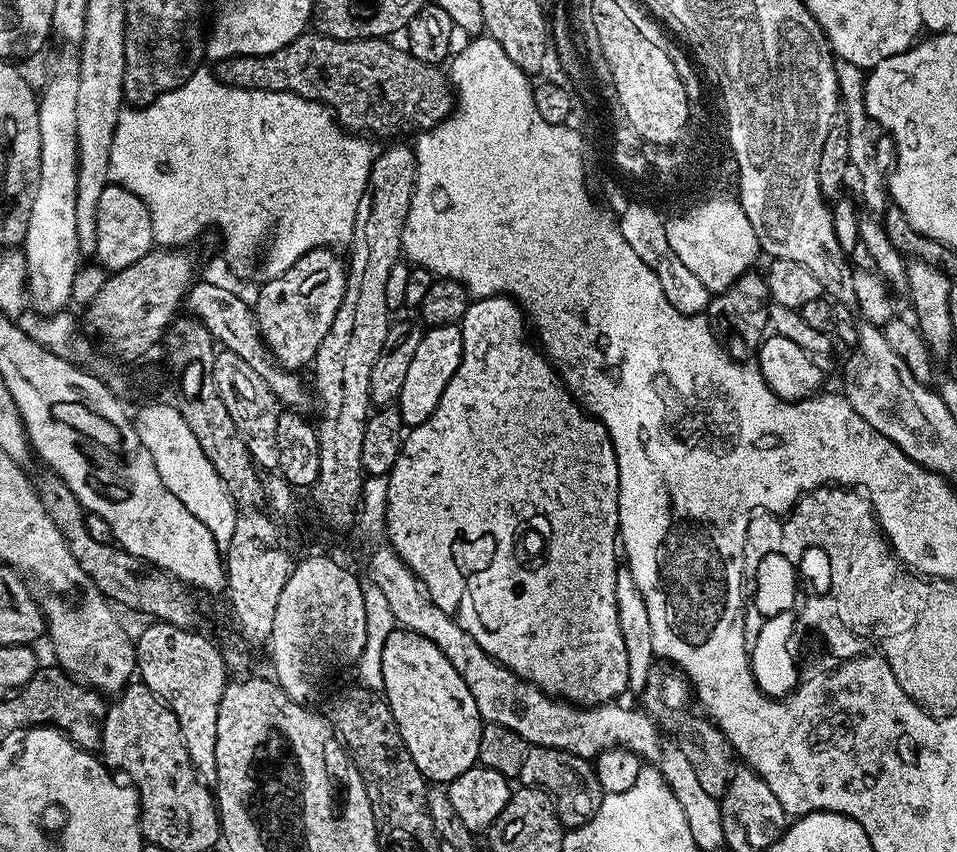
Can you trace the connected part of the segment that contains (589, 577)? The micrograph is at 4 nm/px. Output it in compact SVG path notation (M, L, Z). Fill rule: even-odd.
M486 296L473 299L469 303L466 314L459 324L437 324L425 331L422 342L418 342L418 351L415 352L414 358L410 362L410 367L402 386L402 394L398 401L398 407L405 425L420 425L413 432L411 429L405 435L402 450L394 462L392 471L387 475L388 522L386 525L386 540L390 547L402 558L402 562L406 562L406 566L410 566L410 570L414 570L414 574L427 586L433 602L442 610L446 610L446 614L450 614L452 619L458 622L458 626L462 626L462 630L466 630L466 634L470 634L470 638L474 638L474 642L478 642L478 646L482 646L482 650L486 650L486 654L493 656L500 664L506 665L520 679L529 680L532 684L536 684L543 692L548 693L553 698L563 698L569 704L579 704L581 706L607 704L629 691L627 684L626 645L622 640L622 631L618 622L618 606L615 605L615 576L618 567L616 556L618 560L618 533L620 530L620 519L618 518L618 458L614 454L612 439L604 423L597 420L596 417L588 415L581 408L580 403L573 398L572 393L564 385L559 372L552 367L552 361L544 355L543 351L533 341L533 345L528 341L527 331L529 332L529 329L526 327L526 317L520 305L511 296ZM460 364L464 368L472 368L476 364L476 372L461 372L459 369Z

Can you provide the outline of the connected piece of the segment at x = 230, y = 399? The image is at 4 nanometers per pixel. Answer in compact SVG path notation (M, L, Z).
M227 350L217 351L214 362L214 382L220 391L222 402L226 402L226 410L230 410L230 418L234 418L234 426L246 442L253 461L257 465L276 464L278 446L275 442L275 430L278 429L280 412L276 395L266 386L266 382L258 374L254 374L247 362L242 362L238 354Z

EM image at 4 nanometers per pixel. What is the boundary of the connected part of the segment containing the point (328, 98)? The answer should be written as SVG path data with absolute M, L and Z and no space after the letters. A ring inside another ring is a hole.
M305 30L278 50L261 56L225 56L214 64L214 75L231 88L261 88L264 92L294 92L307 100L318 100L332 109L345 129L356 134L384 132L392 116L409 120L416 130L424 130L433 122L444 120L454 107L454 89L443 67L414 58L403 47L395 48L388 38L379 40L335 40L315 30Z

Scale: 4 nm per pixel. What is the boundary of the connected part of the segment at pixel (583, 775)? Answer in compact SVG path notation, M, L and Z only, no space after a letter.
M529 747L526 758L522 761L518 780L524 786L543 788L552 797L558 818L568 830L580 828L590 822L606 795L605 789L598 782L592 760L584 760L581 756L557 748Z

